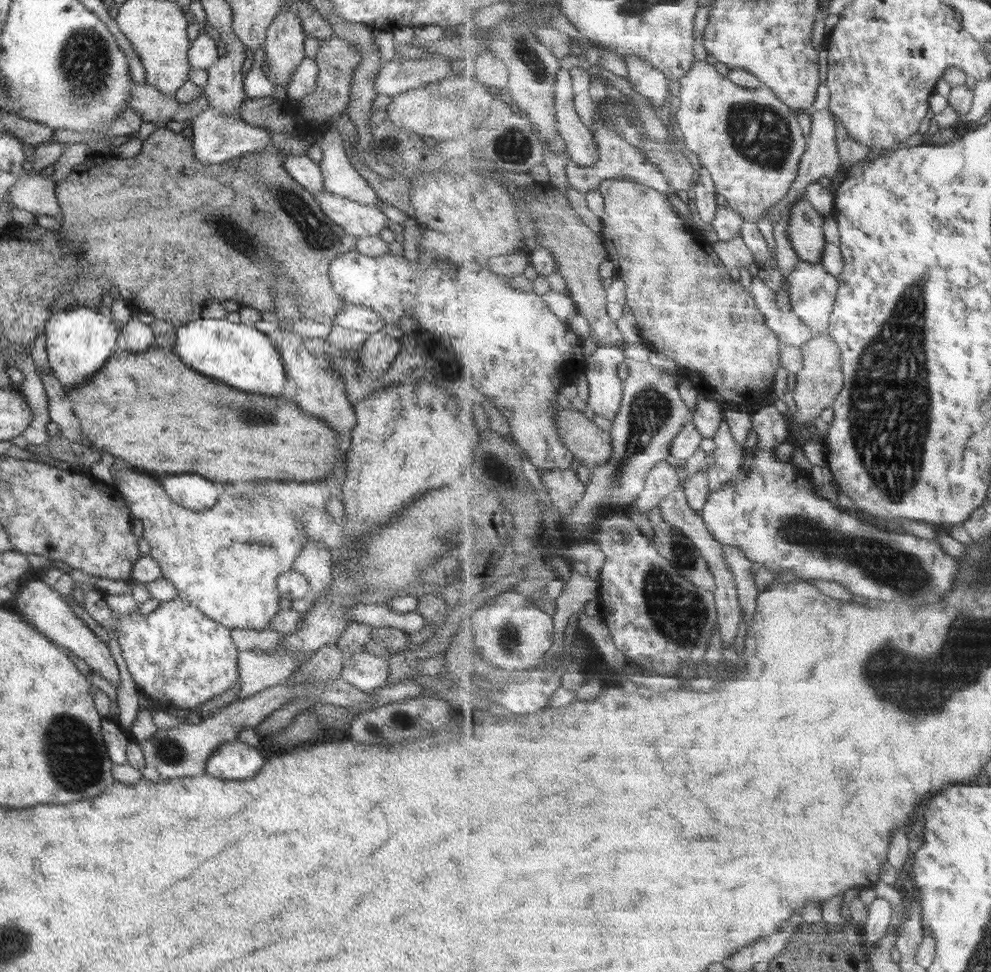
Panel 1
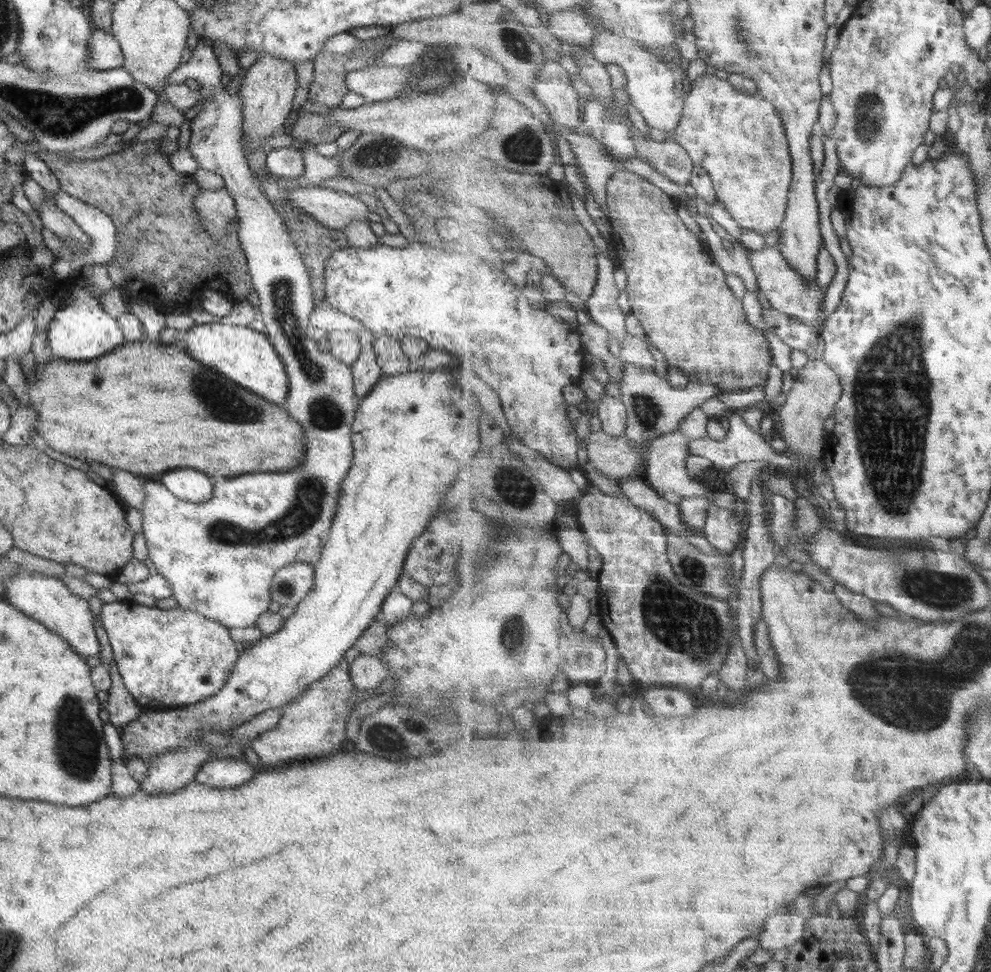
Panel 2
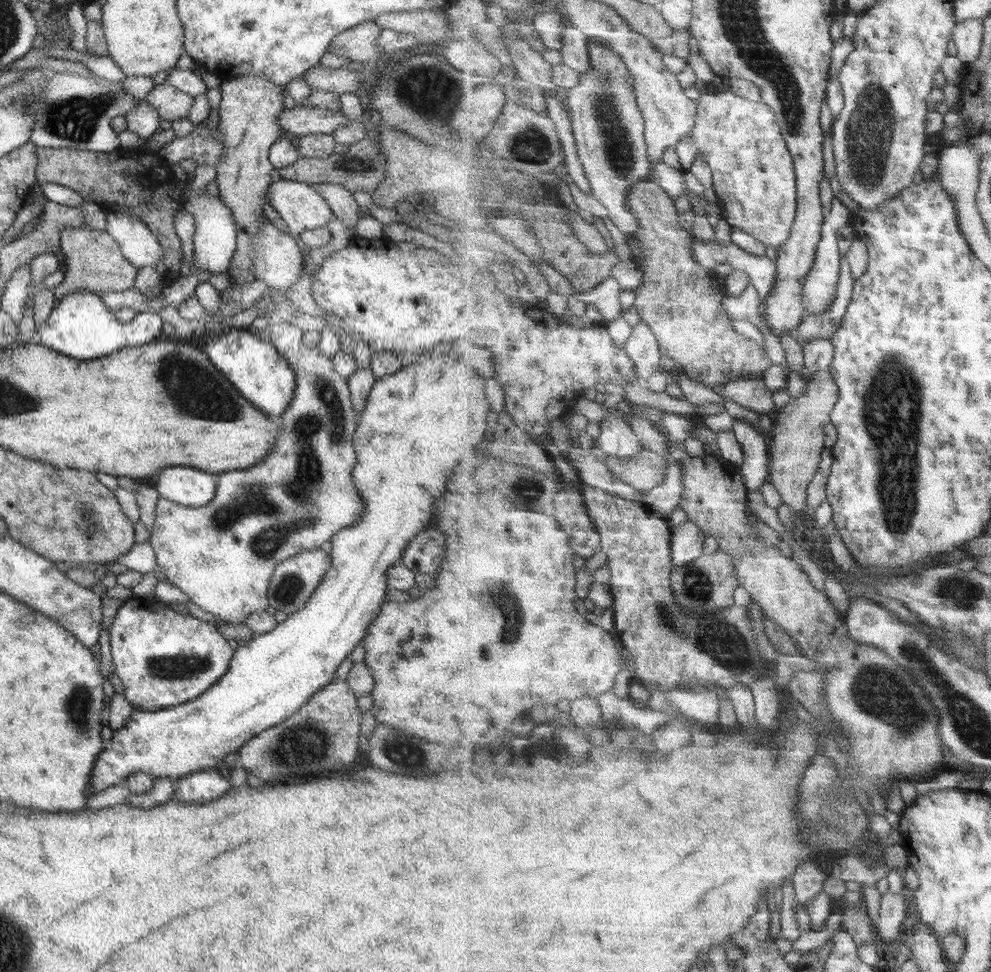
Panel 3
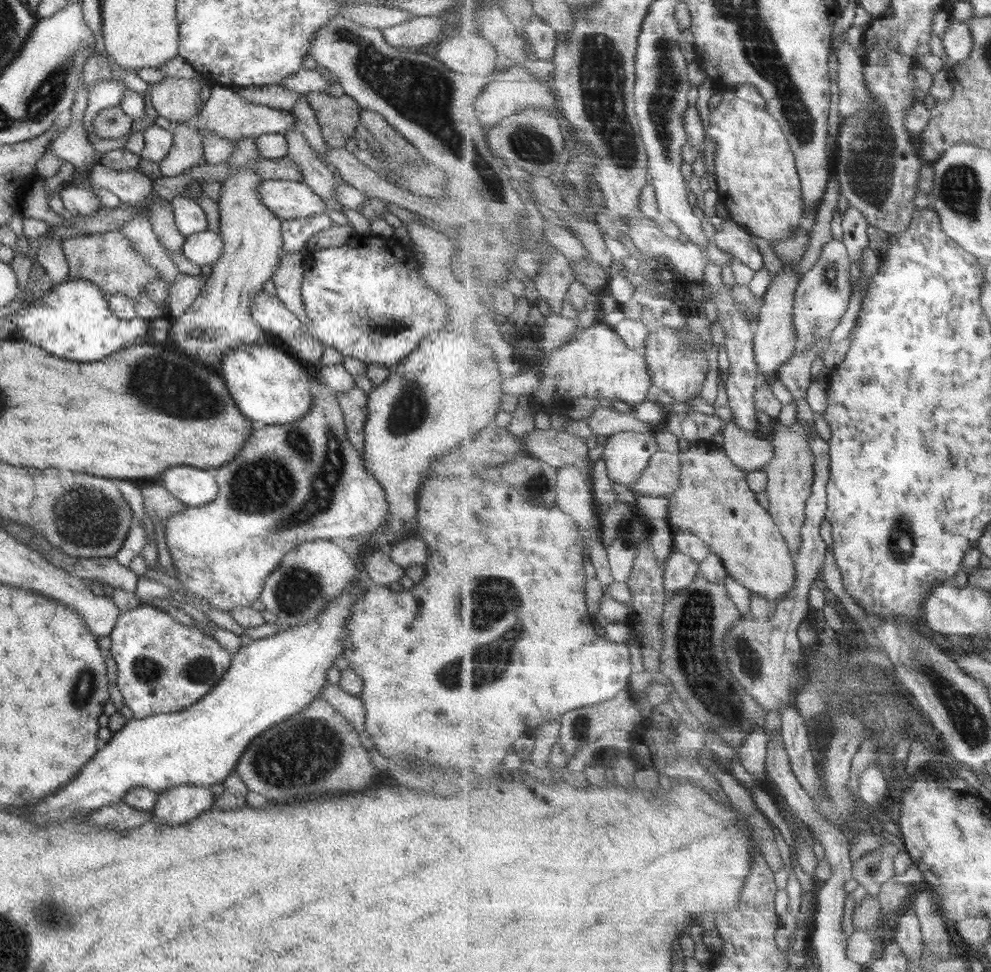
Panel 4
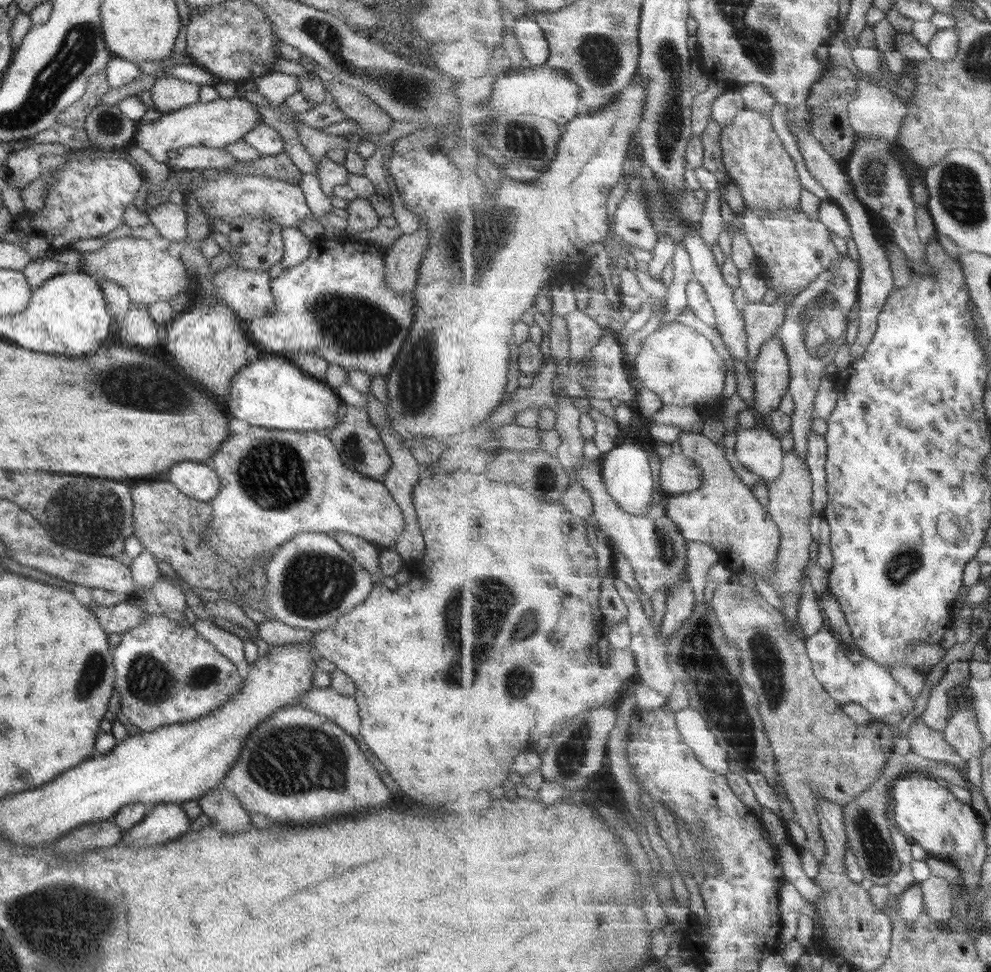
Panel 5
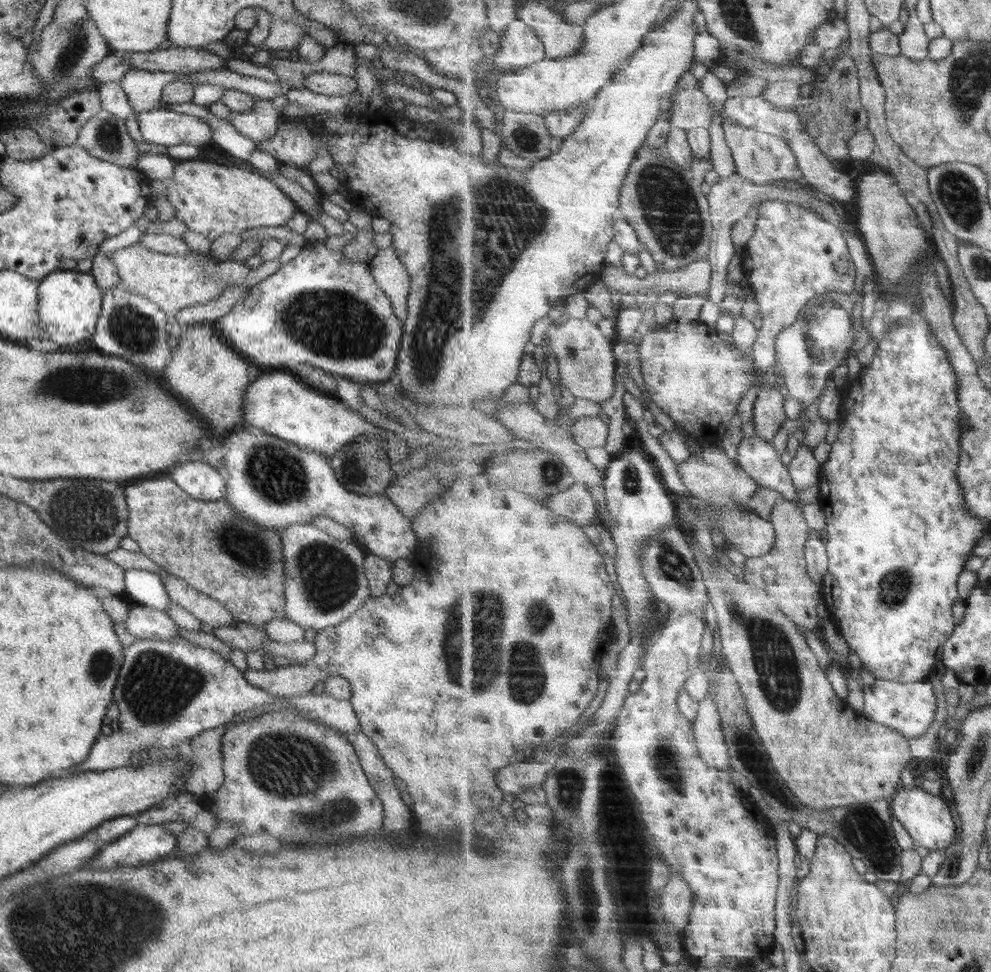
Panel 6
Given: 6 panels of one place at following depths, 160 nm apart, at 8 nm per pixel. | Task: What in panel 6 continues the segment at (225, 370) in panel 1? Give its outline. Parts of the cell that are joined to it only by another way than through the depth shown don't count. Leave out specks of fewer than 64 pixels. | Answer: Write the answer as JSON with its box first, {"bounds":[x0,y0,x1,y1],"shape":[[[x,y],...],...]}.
{"bounds":[243,370,384,460],"shape":[[[290,370],[259,371],[256,379],[246,388],[243,404],[243,422],[299,449],[322,455],[326,460],[341,447],[355,443],[361,435],[375,437],[379,442],[383,438],[381,433],[384,429],[369,423],[365,417],[351,411],[332,395],[323,395],[305,386]]]}

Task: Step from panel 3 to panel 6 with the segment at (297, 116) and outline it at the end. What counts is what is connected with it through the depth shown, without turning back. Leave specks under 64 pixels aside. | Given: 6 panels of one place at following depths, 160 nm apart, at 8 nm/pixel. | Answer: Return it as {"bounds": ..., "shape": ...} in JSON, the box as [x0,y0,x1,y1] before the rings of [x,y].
{"bounds":[134,108,213,148],"shape":[[[163,108],[138,112],[134,117],[147,143],[165,147],[191,144],[199,148],[213,144],[212,132],[201,118]]]}

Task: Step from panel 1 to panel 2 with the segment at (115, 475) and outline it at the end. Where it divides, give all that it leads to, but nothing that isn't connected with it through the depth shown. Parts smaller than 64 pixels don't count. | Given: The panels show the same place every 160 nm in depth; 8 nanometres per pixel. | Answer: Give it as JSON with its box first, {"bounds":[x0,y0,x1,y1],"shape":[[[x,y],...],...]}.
{"bounds":[141,86,357,629],"shape":[[[220,86],[216,92],[211,92],[211,95],[205,99],[205,105],[201,109],[195,118],[190,120],[190,136],[189,142],[185,151],[189,151],[189,154],[196,160],[197,166],[203,168],[203,170],[209,170],[209,172],[215,172],[217,176],[221,176],[223,184],[229,192],[229,196],[233,198],[234,207],[236,211],[236,233],[239,247],[243,251],[243,255],[246,258],[247,272],[249,273],[250,286],[257,294],[257,302],[259,302],[259,312],[264,329],[262,333],[267,337],[269,344],[275,349],[275,352],[279,355],[281,362],[283,363],[286,375],[288,391],[283,406],[286,413],[292,418],[303,431],[303,458],[301,462],[297,464],[297,468],[291,468],[291,470],[285,470],[285,472],[261,472],[261,474],[241,474],[241,476],[227,477],[225,479],[215,480],[212,487],[212,498],[209,502],[203,504],[185,502],[185,500],[178,500],[173,497],[170,492],[161,484],[143,478],[145,501],[141,505],[142,516],[142,535],[146,542],[147,556],[151,560],[152,573],[157,578],[163,578],[169,586],[172,588],[172,595],[175,598],[178,606],[181,609],[188,611],[195,611],[197,614],[204,616],[207,620],[212,620],[221,624],[226,629],[230,628],[247,628],[253,626],[255,619],[260,614],[269,612],[267,606],[269,606],[269,585],[273,578],[273,574],[279,570],[289,566],[288,564],[309,563],[309,560],[322,549],[322,545],[328,535],[331,519],[337,509],[337,501],[339,501],[339,493],[341,492],[341,483],[347,475],[349,468],[352,464],[352,442],[350,440],[351,425],[354,419],[357,404],[355,403],[355,396],[352,387],[352,369],[344,365],[341,361],[337,361],[331,356],[327,350],[322,350],[316,342],[316,334],[312,333],[309,329],[308,316],[314,307],[312,300],[312,290],[310,288],[310,276],[305,266],[304,260],[299,256],[297,248],[286,229],[285,223],[282,218],[276,213],[276,210],[271,206],[270,202],[265,197],[265,194],[259,191],[259,185],[254,179],[254,174],[249,170],[247,162],[245,160],[245,153],[242,151],[242,144],[240,143],[241,132],[241,103],[239,103],[239,97],[237,94],[229,95],[228,92],[223,90],[225,86]]]}

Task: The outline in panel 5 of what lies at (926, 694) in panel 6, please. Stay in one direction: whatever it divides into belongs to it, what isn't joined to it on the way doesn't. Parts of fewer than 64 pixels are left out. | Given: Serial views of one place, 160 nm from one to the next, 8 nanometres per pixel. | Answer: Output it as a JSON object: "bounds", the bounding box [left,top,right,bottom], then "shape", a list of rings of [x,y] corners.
{"bounds":[806,621,916,721],"shape":[[[826,621],[817,634],[806,638],[808,655],[812,660],[817,680],[821,681],[827,692],[841,706],[849,702],[857,702],[864,706],[873,715],[875,721],[897,714],[911,718],[916,699],[911,698],[909,692],[891,676],[889,668],[864,656],[858,663],[851,662],[846,656],[844,645],[835,638],[835,635],[836,633]]]}

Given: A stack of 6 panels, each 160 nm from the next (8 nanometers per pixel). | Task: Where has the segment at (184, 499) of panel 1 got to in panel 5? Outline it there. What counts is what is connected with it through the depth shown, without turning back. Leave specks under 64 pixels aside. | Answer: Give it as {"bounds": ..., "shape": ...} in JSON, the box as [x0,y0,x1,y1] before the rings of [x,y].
{"bounds":[168,462,220,503],"shape":[[[177,462],[169,468],[168,481],[184,496],[203,503],[213,501],[220,480],[211,467],[202,463]]]}

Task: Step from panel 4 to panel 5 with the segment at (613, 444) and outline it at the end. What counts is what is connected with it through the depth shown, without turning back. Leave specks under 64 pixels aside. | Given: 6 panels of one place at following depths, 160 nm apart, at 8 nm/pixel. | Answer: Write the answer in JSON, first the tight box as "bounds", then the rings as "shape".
{"bounds":[600,441,656,516],"shape":[[[635,441],[616,444],[614,449],[602,456],[600,465],[603,478],[611,497],[625,512],[641,516],[653,505],[653,488],[655,488],[656,462],[650,451],[643,450]]]}

